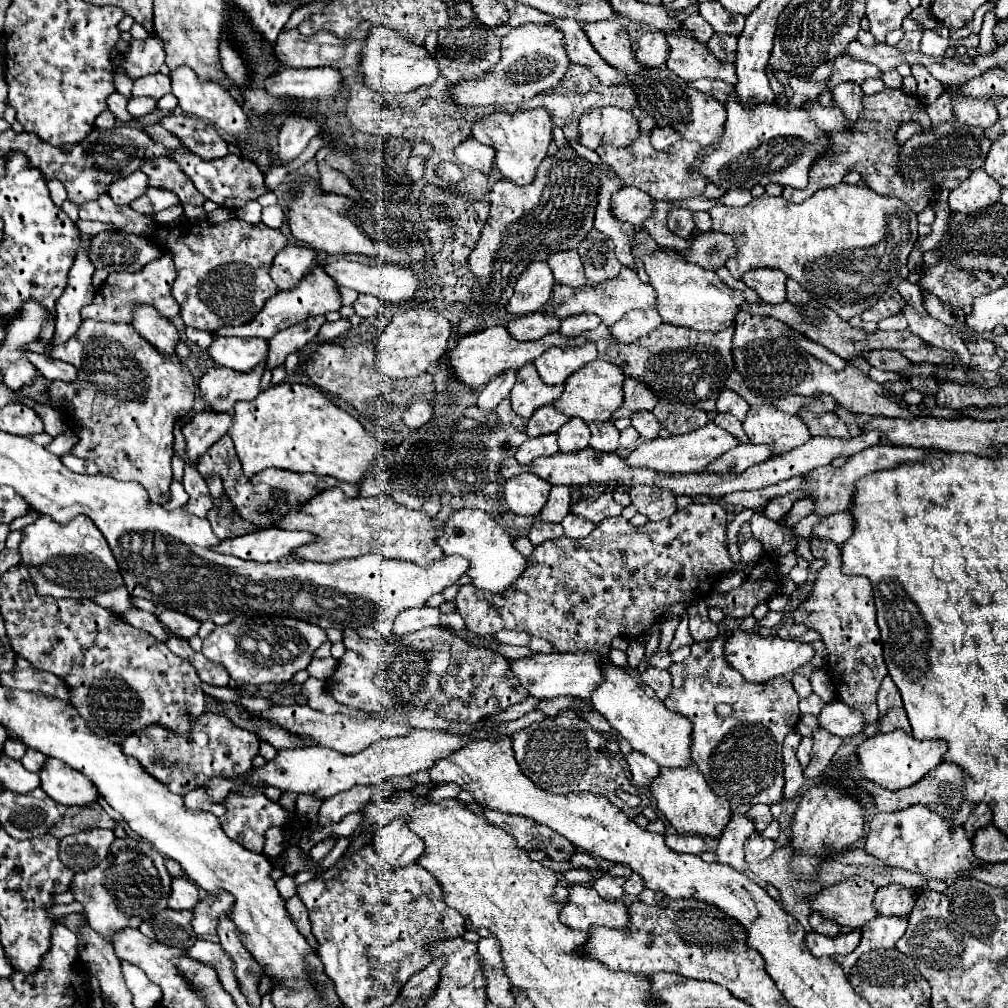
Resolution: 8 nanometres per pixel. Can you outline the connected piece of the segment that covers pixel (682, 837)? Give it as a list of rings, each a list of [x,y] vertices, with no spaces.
[[[672,834],[666,836],[666,846],[674,852],[688,852],[688,854],[700,854],[704,848],[704,840],[696,834]]]

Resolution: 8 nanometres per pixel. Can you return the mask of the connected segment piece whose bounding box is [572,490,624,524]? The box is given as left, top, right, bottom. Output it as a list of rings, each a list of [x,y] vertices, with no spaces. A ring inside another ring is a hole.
[[[610,490],[598,494],[598,496],[582,496],[580,500],[576,500],[572,504],[572,514],[582,516],[594,524],[598,524],[600,520],[604,520],[608,516],[620,516],[622,510],[624,508],[618,502],[614,502]]]

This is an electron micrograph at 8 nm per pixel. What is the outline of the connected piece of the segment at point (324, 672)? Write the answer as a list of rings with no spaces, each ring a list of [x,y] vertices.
[[[332,656],[330,658],[322,658],[322,660],[312,660],[306,668],[306,672],[312,676],[312,678],[318,678],[318,680],[326,680],[330,678],[330,672],[334,672],[337,666],[337,660],[334,660]]]

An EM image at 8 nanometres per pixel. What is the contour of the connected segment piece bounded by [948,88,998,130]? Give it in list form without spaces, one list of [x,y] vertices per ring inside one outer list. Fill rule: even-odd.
[[[948,88],[952,98],[954,116],[966,126],[992,128],[998,122],[998,112],[990,100],[962,100],[962,96],[954,96],[954,88]]]

